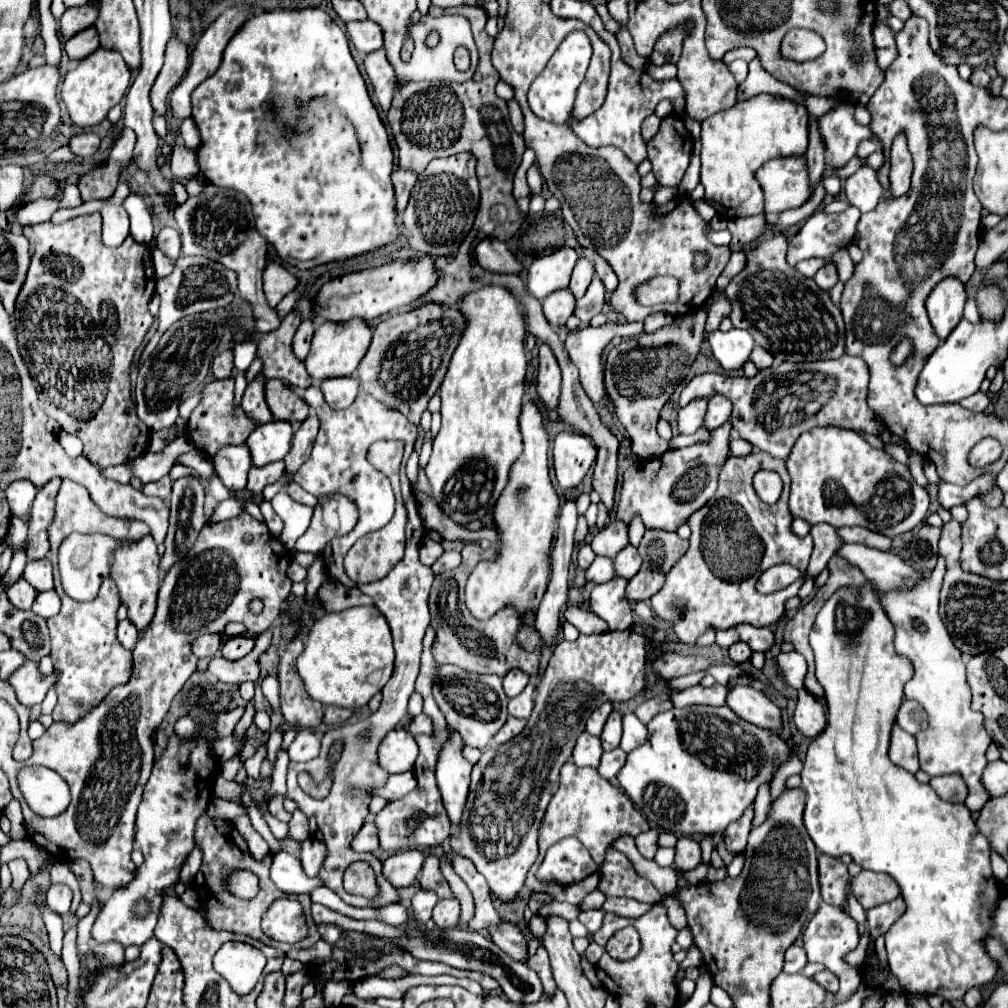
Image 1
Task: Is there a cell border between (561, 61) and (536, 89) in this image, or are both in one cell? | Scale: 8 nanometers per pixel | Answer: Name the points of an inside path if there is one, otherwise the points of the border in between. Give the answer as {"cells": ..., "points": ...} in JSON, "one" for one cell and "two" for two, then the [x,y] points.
{"cells":"one","points":[[553,78]]}

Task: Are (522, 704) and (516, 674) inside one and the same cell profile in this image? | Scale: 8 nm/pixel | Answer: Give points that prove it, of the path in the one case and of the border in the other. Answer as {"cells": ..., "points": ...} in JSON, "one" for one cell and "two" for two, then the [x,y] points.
{"cells":"two","points":[[508,699],[512,699],[513,697],[520,695],[521,691],[523,691],[523,689],[527,686],[527,683],[530,682],[531,679]]}

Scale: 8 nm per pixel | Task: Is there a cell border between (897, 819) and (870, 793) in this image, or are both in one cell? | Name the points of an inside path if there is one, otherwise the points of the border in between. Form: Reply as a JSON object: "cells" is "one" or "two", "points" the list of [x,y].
{"cells":"one","points":[[883,810]]}

